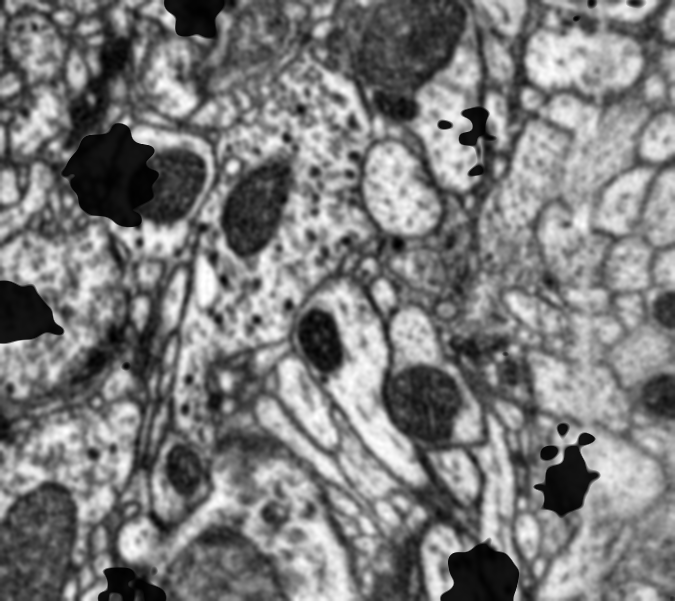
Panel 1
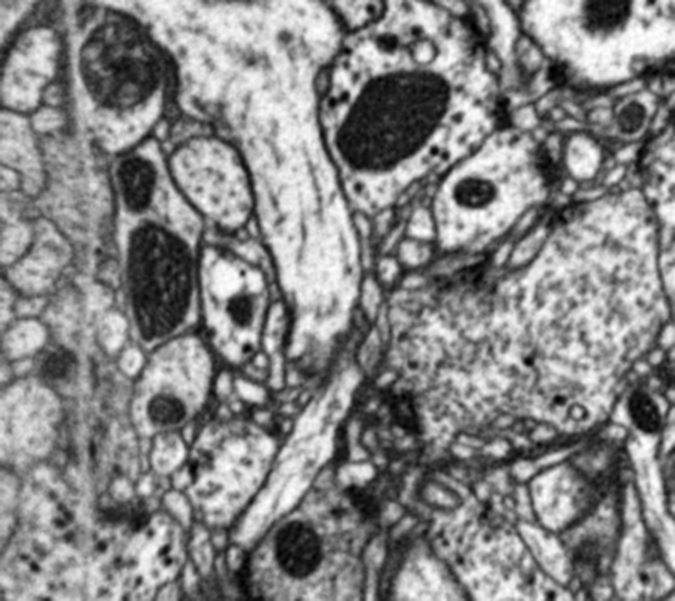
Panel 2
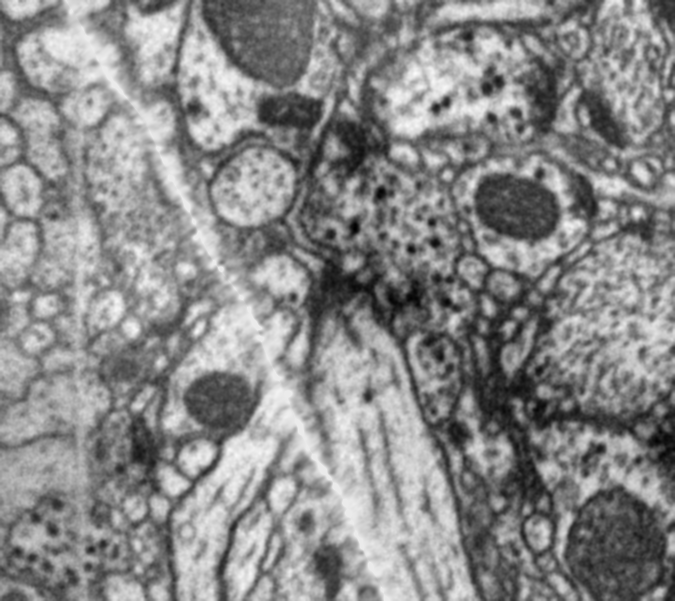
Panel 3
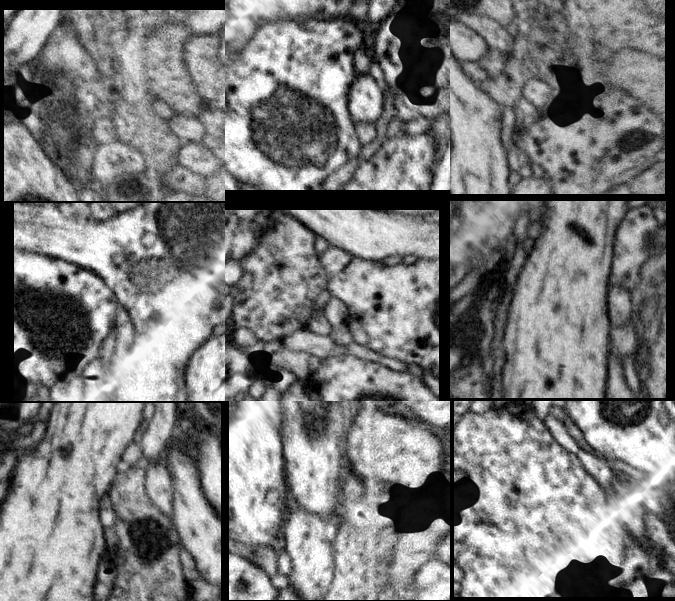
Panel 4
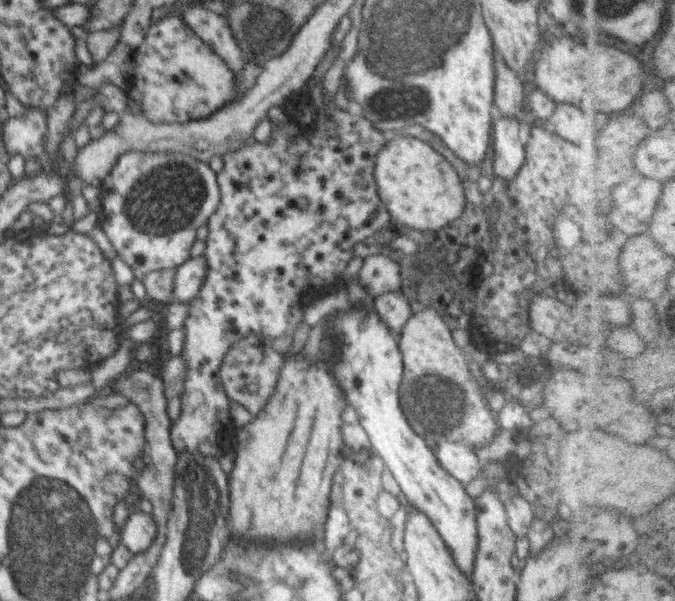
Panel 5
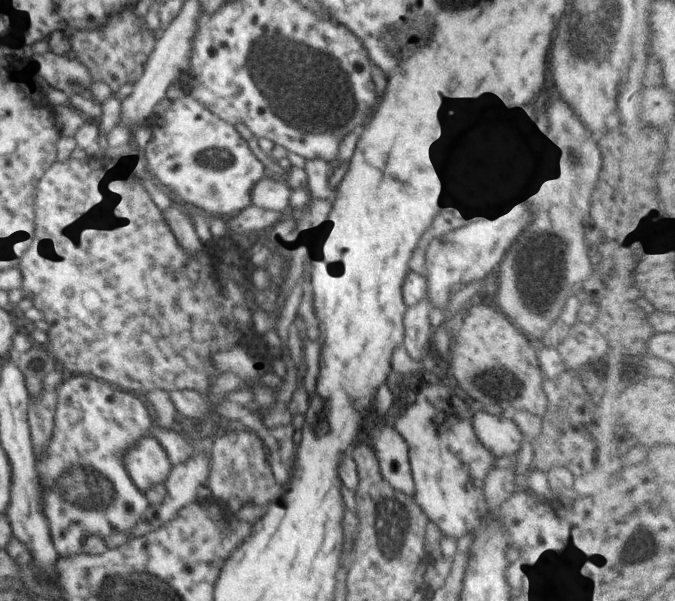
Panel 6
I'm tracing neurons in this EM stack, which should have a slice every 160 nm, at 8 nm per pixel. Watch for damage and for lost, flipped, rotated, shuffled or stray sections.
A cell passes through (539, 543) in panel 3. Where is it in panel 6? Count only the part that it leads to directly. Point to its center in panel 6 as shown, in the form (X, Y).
(148, 463)

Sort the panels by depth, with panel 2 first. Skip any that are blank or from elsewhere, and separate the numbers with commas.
2, 6, 4, 3, 5, 1

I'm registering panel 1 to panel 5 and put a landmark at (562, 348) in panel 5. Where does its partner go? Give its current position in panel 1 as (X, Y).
(555, 341)

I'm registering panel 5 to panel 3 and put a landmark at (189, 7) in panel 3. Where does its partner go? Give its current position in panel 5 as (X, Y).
(492, 1)

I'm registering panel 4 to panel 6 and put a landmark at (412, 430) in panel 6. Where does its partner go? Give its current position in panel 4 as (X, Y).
(172, 458)

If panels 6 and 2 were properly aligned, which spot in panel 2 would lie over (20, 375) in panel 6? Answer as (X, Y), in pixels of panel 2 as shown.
(673, 433)

